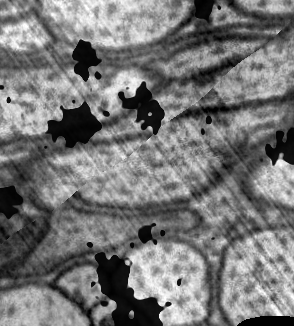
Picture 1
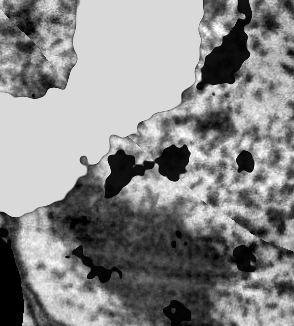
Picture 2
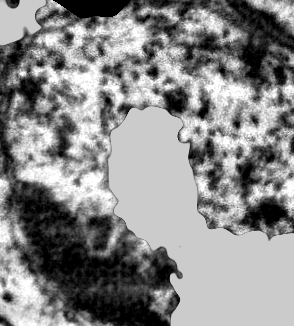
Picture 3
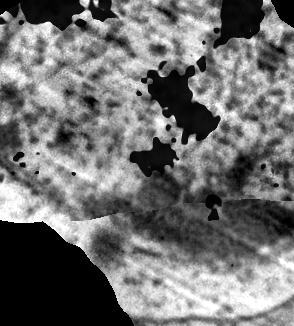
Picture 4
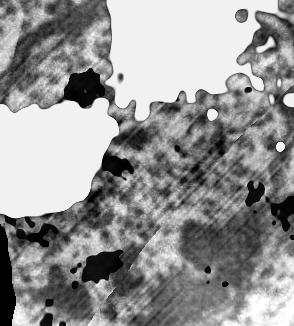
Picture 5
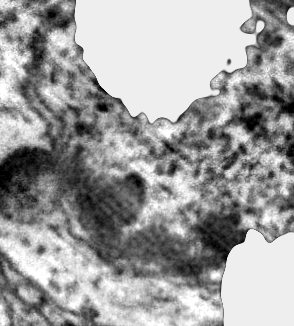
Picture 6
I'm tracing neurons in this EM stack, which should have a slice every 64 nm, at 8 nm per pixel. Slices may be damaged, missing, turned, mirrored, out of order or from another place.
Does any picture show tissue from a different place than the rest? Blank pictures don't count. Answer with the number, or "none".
1

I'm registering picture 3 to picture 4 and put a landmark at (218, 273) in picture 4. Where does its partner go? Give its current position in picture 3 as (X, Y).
(56, 306)

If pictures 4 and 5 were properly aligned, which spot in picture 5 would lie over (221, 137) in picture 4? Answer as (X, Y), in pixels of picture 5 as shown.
(144, 218)

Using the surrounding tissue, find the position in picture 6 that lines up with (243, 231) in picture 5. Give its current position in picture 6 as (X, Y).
(81, 187)

